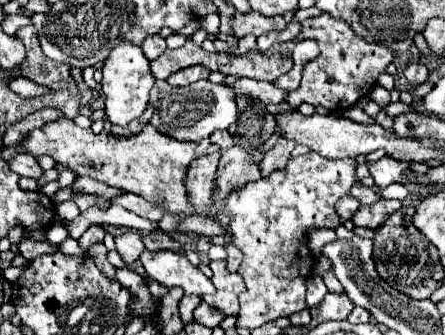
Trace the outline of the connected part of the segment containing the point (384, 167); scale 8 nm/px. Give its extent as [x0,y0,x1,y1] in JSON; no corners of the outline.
[367,156,429,194]

